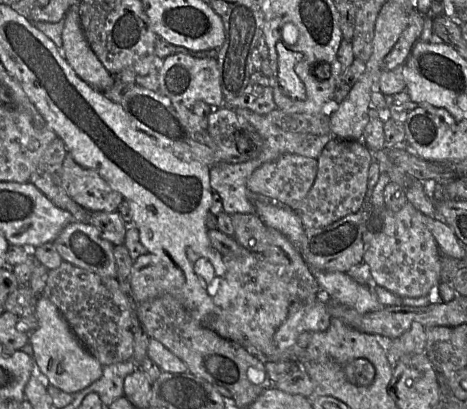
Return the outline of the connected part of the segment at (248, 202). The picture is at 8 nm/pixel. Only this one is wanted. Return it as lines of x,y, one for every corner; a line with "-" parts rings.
257,158
241,163
219,162
210,168
210,185
213,191
218,193
222,199
223,210
229,215
233,214
254,214
255,196
250,193
247,187
248,178
264,163

